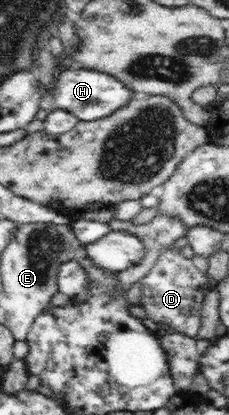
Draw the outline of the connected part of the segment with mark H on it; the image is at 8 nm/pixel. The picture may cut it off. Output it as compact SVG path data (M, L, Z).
M79 68L61 69L59 74L61 74L61 77L59 77L55 91L51 95L51 105L57 110L69 111L83 122L111 115L119 108L125 108L131 99L136 97L133 91L129 91L129 87L117 83L117 79L113 79L113 75Z

